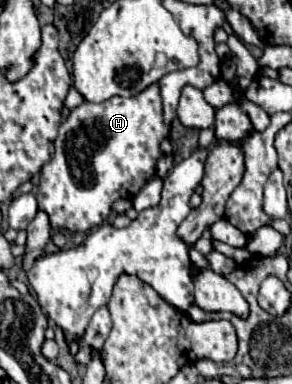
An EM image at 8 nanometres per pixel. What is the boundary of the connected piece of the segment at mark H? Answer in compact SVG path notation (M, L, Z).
M152 83L150 87L146 87L146 91L134 97L112 97L102 103L84 101L82 105L72 109L58 129L58 137L54 141L56 151L52 159L42 167L36 193L38 207L48 213L50 225L54 229L68 231L90 231L102 225L108 219L112 203L118 197L132 199L156 175L156 161L162 157L160 143L168 137L168 131L170 125L162 115L162 97L158 83Z

